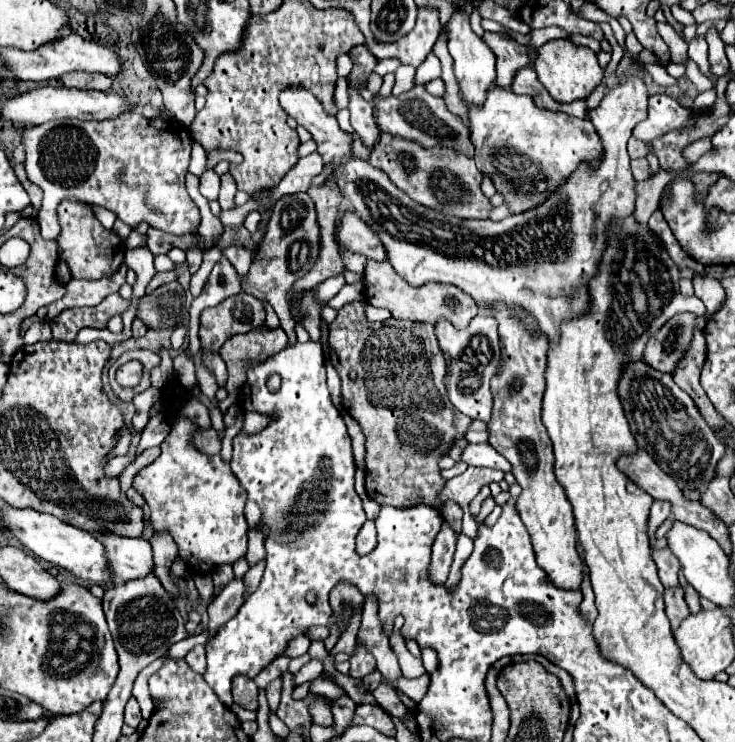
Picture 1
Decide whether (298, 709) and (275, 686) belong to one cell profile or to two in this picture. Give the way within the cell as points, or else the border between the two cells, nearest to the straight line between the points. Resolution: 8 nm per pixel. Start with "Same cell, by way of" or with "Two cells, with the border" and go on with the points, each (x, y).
Two cells, with the border (275, 713), (277, 711), (277, 708), (279, 707), (282, 694), (281, 677)

